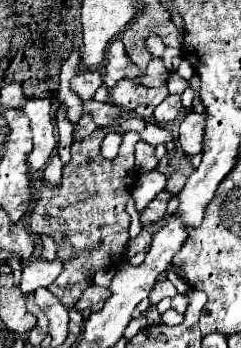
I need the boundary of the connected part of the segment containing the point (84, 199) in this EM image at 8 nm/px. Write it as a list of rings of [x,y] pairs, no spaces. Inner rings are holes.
[[[98,129],[90,137],[82,139],[80,143],[72,145],[72,159],[62,169],[60,187],[50,185],[42,179],[42,187],[38,189],[38,197],[34,201],[34,209],[30,213],[30,229],[36,235],[50,235],[56,243],[56,255],[62,261],[64,269],[58,279],[48,287],[66,309],[72,309],[74,303],[80,299],[82,291],[92,285],[92,275],[100,269],[116,269],[124,257],[124,247],[128,243],[128,225],[130,217],[124,211],[124,203],[132,191],[136,171],[134,171],[134,145],[140,141],[136,133],[124,133],[124,141],[120,145],[120,153],[114,159],[104,159],[100,155],[100,139],[104,131]]]

